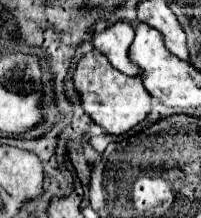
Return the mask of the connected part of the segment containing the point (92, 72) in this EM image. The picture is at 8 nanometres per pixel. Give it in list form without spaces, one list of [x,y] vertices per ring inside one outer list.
[[[90,50],[78,60],[72,82],[76,86],[84,112],[96,124],[100,124],[108,134],[116,134],[116,136],[126,134],[130,128],[134,128],[138,122],[142,122],[146,118],[146,114],[150,112],[150,96],[148,96],[142,80],[138,76],[132,78],[132,76],[120,74],[120,70],[116,70],[108,62],[108,58],[98,50]]]

